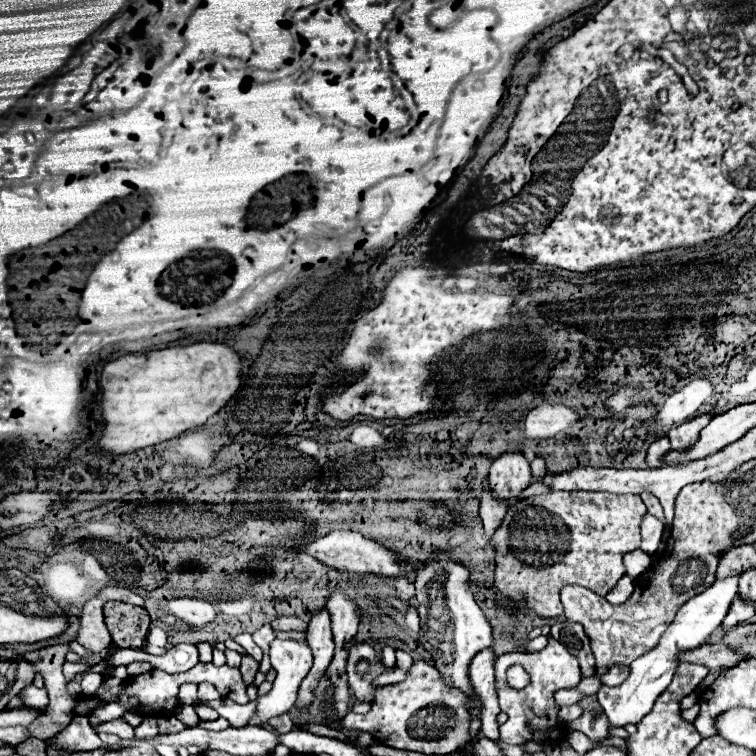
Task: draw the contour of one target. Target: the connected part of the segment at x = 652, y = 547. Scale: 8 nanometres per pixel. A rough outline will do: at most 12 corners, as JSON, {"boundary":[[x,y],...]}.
{"boundary":[[646,512],[640,548],[656,552],[664,524]]}

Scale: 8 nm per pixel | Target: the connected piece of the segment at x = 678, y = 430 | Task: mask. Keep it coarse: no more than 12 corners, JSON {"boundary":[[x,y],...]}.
{"boundary":[[704,412],[668,430],[674,450],[692,444],[714,412]]}

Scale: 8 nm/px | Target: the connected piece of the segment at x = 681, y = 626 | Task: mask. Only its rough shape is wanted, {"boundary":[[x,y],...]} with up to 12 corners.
{"boundary":[[740,574],[678,610],[618,688],[600,688],[610,726],[636,724],[672,682],[678,652],[722,624]]}

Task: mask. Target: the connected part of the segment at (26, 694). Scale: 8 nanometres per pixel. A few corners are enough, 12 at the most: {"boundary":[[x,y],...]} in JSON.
{"boundary":[[28,686],[22,690],[24,708],[44,708],[46,688]]}

